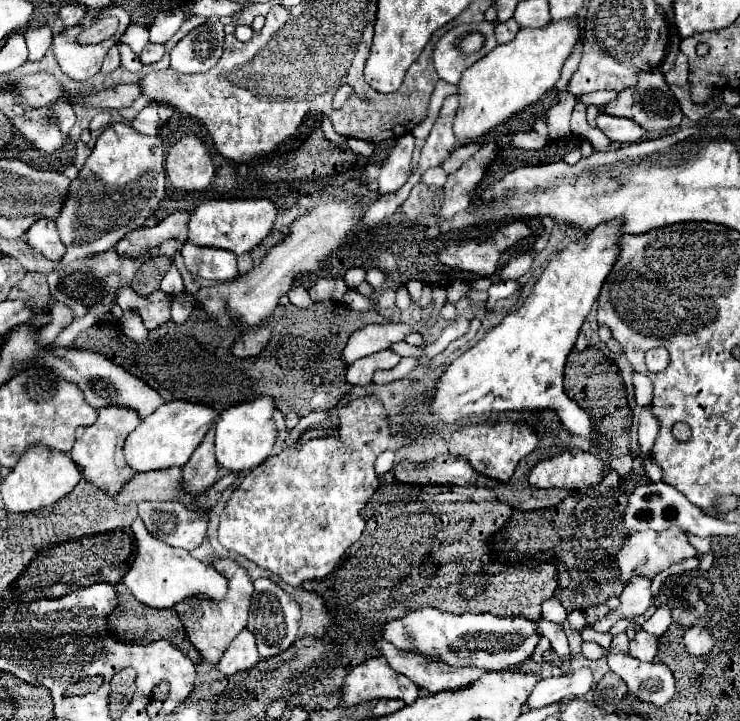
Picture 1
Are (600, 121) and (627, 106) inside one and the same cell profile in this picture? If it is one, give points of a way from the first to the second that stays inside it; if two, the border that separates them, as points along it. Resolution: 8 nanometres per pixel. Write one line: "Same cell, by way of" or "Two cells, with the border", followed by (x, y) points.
Two cells, with the border (602, 113), (610, 114), (622, 119), (628, 118), (629, 120), (632, 120), (635, 124), (638, 124), (643, 130), (646, 130), (649, 133), (649, 135)

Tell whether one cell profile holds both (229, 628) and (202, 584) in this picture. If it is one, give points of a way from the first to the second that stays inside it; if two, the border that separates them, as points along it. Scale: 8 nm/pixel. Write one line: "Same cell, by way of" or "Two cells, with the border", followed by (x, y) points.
Two cells, with the border (181, 602), (192, 597), (223, 599), (226, 596), (226, 591), (228, 590), (226, 578), (224, 575), (219, 574), (210, 564)

